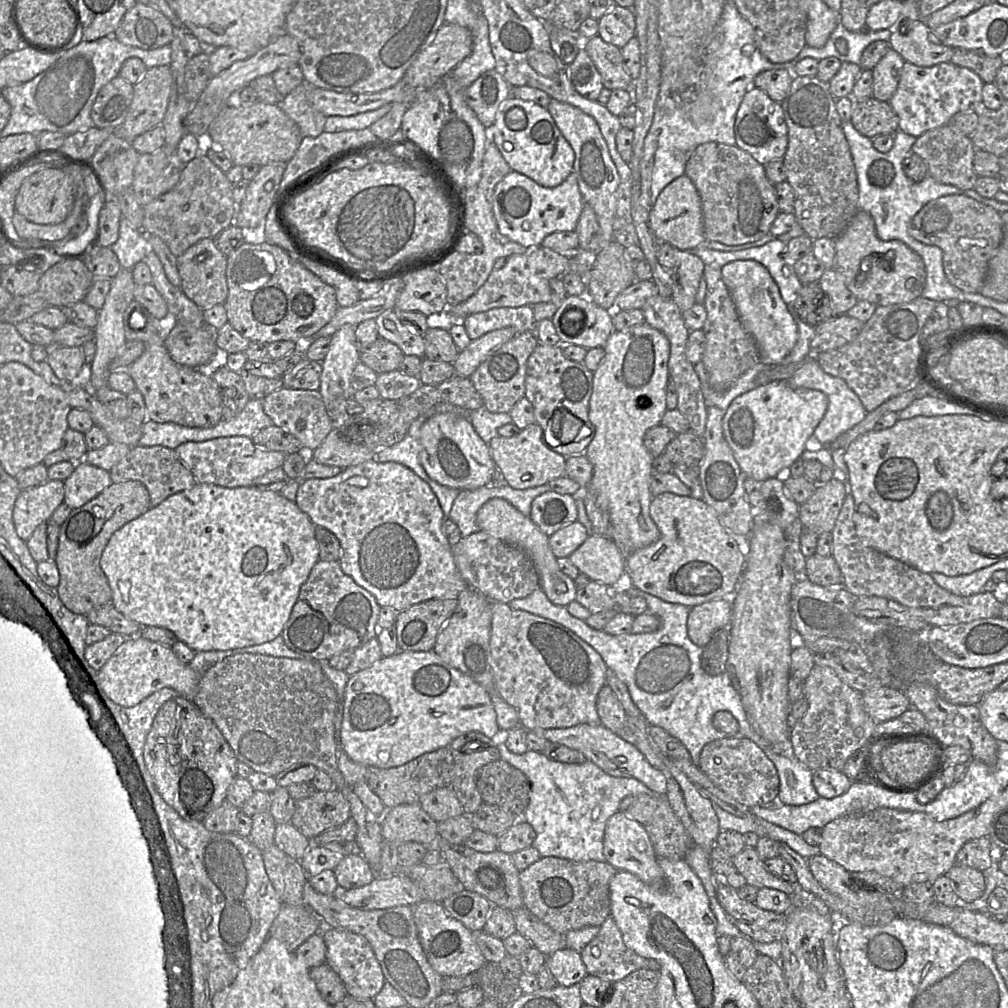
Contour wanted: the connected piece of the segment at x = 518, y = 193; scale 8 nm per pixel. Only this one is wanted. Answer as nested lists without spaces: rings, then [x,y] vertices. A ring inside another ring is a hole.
[[[511,170],[496,185],[492,204],[500,232],[524,247],[541,245],[544,238],[554,232],[574,231],[584,207],[574,171],[560,185],[548,188]]]

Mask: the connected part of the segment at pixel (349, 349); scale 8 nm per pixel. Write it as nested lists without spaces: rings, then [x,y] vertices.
[[[346,324],[331,336],[329,351],[322,361],[322,375],[319,391],[326,403],[336,398],[352,398],[356,391],[351,386],[351,377],[360,362],[360,350],[357,345],[355,326]]]

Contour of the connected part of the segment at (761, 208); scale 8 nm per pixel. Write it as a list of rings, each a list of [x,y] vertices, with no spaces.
[[[709,142],[697,147],[686,163],[685,175],[695,185],[702,202],[704,235],[706,241],[735,246],[757,241],[770,233],[778,214],[778,198],[775,185],[767,178],[765,166],[737,145]]]

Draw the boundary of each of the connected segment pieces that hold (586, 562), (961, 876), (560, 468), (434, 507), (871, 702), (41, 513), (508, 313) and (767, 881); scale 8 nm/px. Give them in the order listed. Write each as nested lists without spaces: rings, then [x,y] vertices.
[[[590,534],[568,557],[590,580],[614,585],[625,572],[625,560],[614,541],[608,536]]]
[[[954,864],[945,876],[952,881],[953,890],[963,902],[971,903],[985,891],[985,873],[975,868]]]
[[[536,422],[512,437],[495,436],[488,447],[501,479],[511,488],[519,490],[533,488],[565,475],[566,457],[547,446],[543,431]]]
[[[372,459],[344,468],[330,478],[302,480],[296,504],[315,526],[326,528],[337,537],[341,545],[341,570],[370,592],[380,607],[391,607],[400,612],[430,599],[457,599],[468,588],[455,564],[451,545],[443,534],[445,516],[438,498],[423,479],[400,463],[381,463]]]
[[[881,686],[862,693],[865,709],[876,723],[898,718],[911,707],[909,698],[893,688]]]
[[[62,480],[21,490],[14,506],[13,520],[18,536],[27,542],[34,530],[51,519],[54,511],[64,502],[65,485]]]
[[[531,305],[521,307],[498,307],[471,314],[461,319],[471,340],[476,340],[484,334],[511,327],[519,334],[535,330],[535,320]]]
[[[745,847],[732,859],[735,869],[746,879],[747,884],[759,889],[777,889],[789,896],[799,889],[797,884],[782,880],[768,872],[764,866],[764,860],[759,857],[755,848]]]

